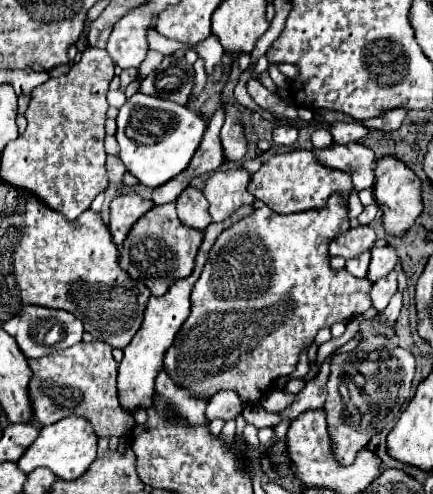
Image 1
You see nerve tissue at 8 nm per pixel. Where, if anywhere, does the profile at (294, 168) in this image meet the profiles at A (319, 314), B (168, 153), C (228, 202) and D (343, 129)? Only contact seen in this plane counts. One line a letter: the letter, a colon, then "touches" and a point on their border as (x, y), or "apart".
A: touches (306, 210)
B: apart
C: touches (248, 188)
D: apart

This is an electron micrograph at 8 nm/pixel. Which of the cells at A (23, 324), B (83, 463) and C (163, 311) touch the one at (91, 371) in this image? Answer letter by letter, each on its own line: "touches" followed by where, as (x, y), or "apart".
A: touches (55, 351)
B: touches (77, 416)
C: touches (117, 392)

